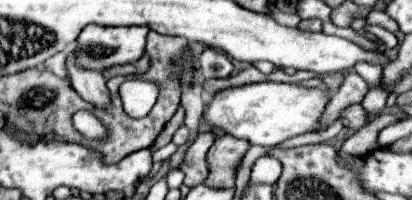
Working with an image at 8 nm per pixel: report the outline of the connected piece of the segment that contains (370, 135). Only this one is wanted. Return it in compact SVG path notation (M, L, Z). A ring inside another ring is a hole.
M390 114L374 116L372 122L370 122L366 128L362 128L362 132L352 134L352 136L342 144L342 150L344 150L344 152L350 152L350 154L354 154L354 156L366 156L366 154L378 150L378 148L380 148L380 144L378 144L378 132L380 132L382 128L386 128L388 124L392 124L392 122L394 122L392 118L396 118L396 116L390 116Z

